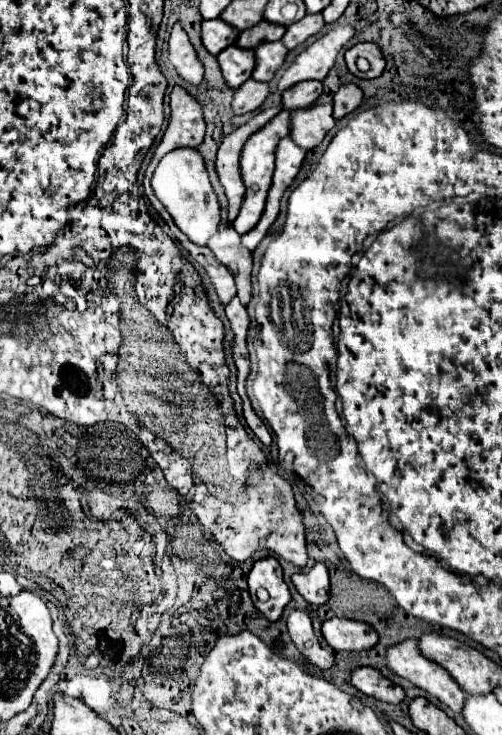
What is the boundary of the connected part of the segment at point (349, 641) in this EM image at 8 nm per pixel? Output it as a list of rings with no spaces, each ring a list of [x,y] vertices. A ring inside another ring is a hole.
[[[333,617],[323,623],[323,637],[335,651],[363,651],[377,643],[377,631],[355,619]]]

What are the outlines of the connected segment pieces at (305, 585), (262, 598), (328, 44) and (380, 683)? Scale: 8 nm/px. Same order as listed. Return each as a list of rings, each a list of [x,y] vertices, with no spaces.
[[[317,561],[309,571],[291,575],[293,585],[297,591],[311,603],[311,605],[323,605],[329,599],[329,571],[325,563]]]
[[[263,557],[249,571],[249,593],[255,607],[269,619],[277,621],[291,599],[289,587],[283,581],[283,569],[275,557]]]
[[[337,25],[327,35],[309,45],[303,53],[295,57],[291,67],[279,79],[279,93],[305,80],[323,81],[335,63],[339,49],[353,37],[353,27]]]
[[[373,667],[353,669],[351,671],[351,685],[355,689],[359,689],[361,693],[365,693],[369,697],[375,697],[379,701],[385,701],[385,703],[399,703],[405,697],[405,693],[399,685],[395,685],[393,681],[383,677]]]

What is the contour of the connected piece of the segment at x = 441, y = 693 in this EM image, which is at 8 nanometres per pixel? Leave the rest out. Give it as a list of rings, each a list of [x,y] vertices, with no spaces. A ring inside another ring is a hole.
[[[407,639],[403,643],[391,645],[385,651],[385,661],[393,675],[399,675],[411,681],[415,687],[431,693],[449,709],[457,713],[461,711],[465,701],[463,689],[457,687],[457,683],[447,675],[445,669],[419,653],[417,639]]]

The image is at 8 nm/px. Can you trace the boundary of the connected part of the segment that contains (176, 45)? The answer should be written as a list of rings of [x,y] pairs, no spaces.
[[[175,23],[173,29],[171,29],[169,61],[175,67],[175,71],[179,73],[179,77],[183,77],[187,83],[191,83],[191,85],[199,85],[201,83],[203,65],[197,59],[195,49],[193,49],[187,33],[183,31],[183,27],[179,23]]]

